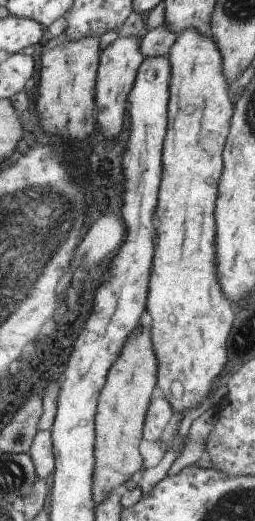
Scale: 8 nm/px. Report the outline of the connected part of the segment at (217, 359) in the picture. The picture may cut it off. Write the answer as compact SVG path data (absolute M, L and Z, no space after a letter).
M186 27L175 34L174 43L166 55L169 63L167 126L162 143L162 179L156 207L156 245L150 265L146 311L151 323L149 338L155 353L157 373L155 384L162 391L172 411L183 413L194 409L214 389L214 379L226 363L226 337L234 311L219 288L215 272L215 227L213 209L217 196L217 181L222 166L224 142L233 112L223 72L221 55L210 35Z

